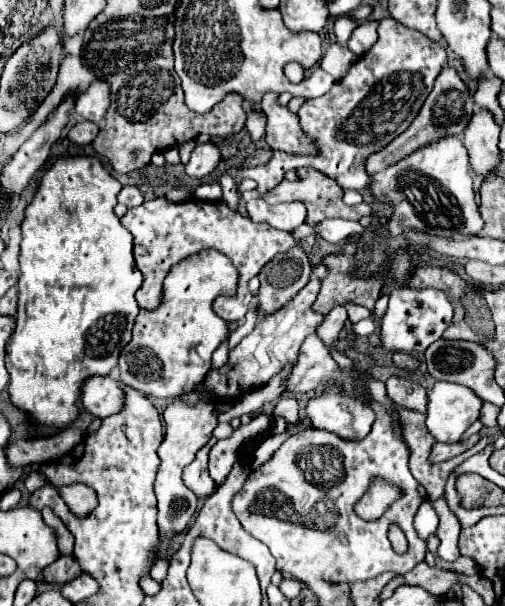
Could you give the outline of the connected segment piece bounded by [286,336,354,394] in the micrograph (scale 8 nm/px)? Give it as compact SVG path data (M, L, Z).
M308 336L300 348L298 362L286 378L286 392L322 392L328 384L340 384L344 392L354 392L348 372L342 372L318 336Z

